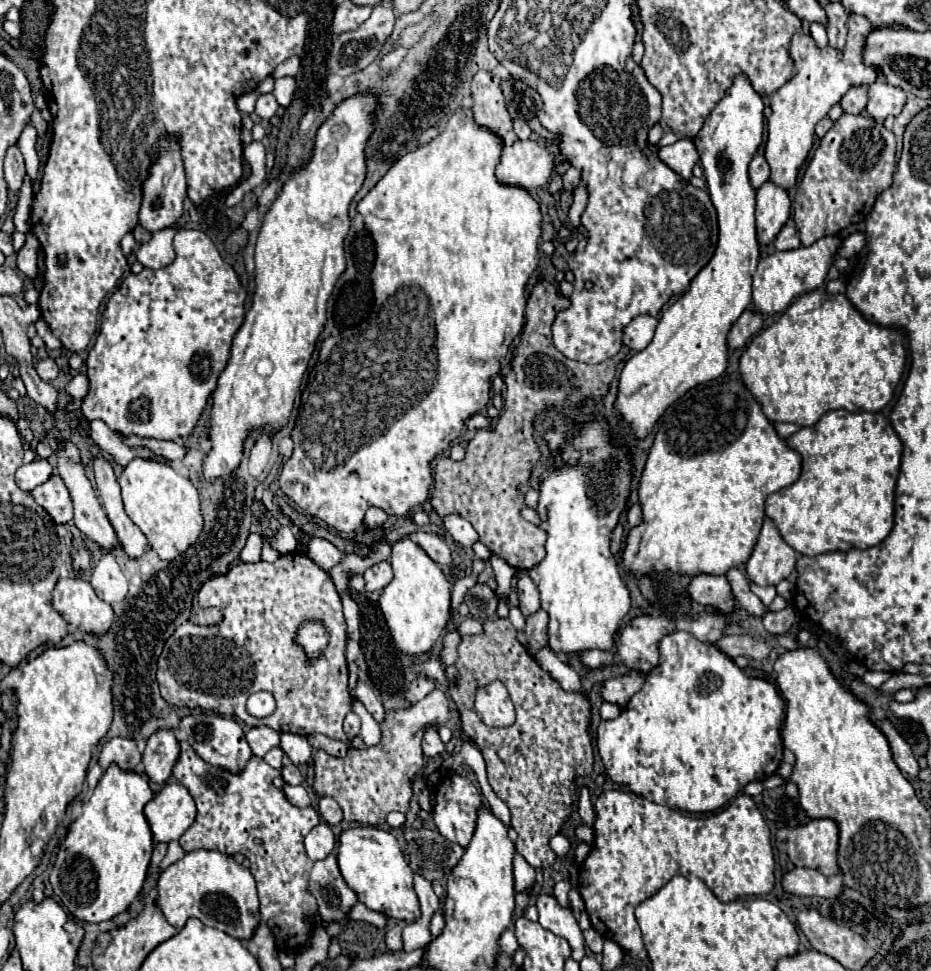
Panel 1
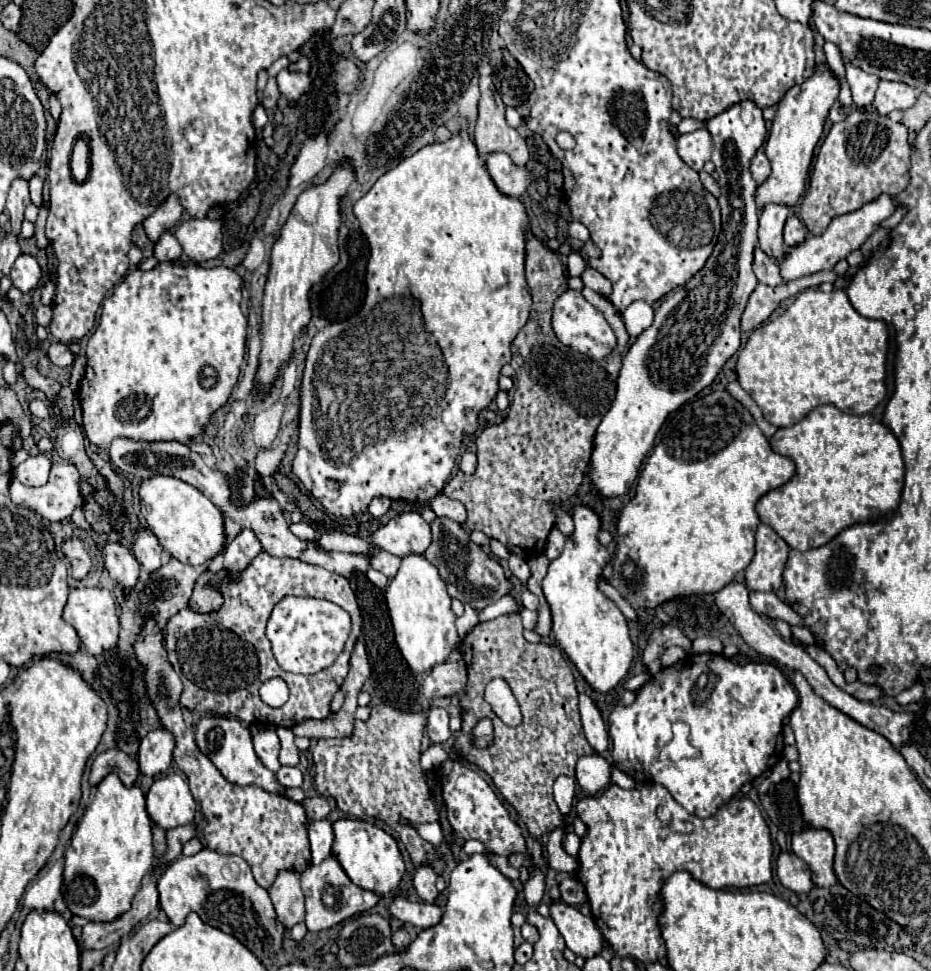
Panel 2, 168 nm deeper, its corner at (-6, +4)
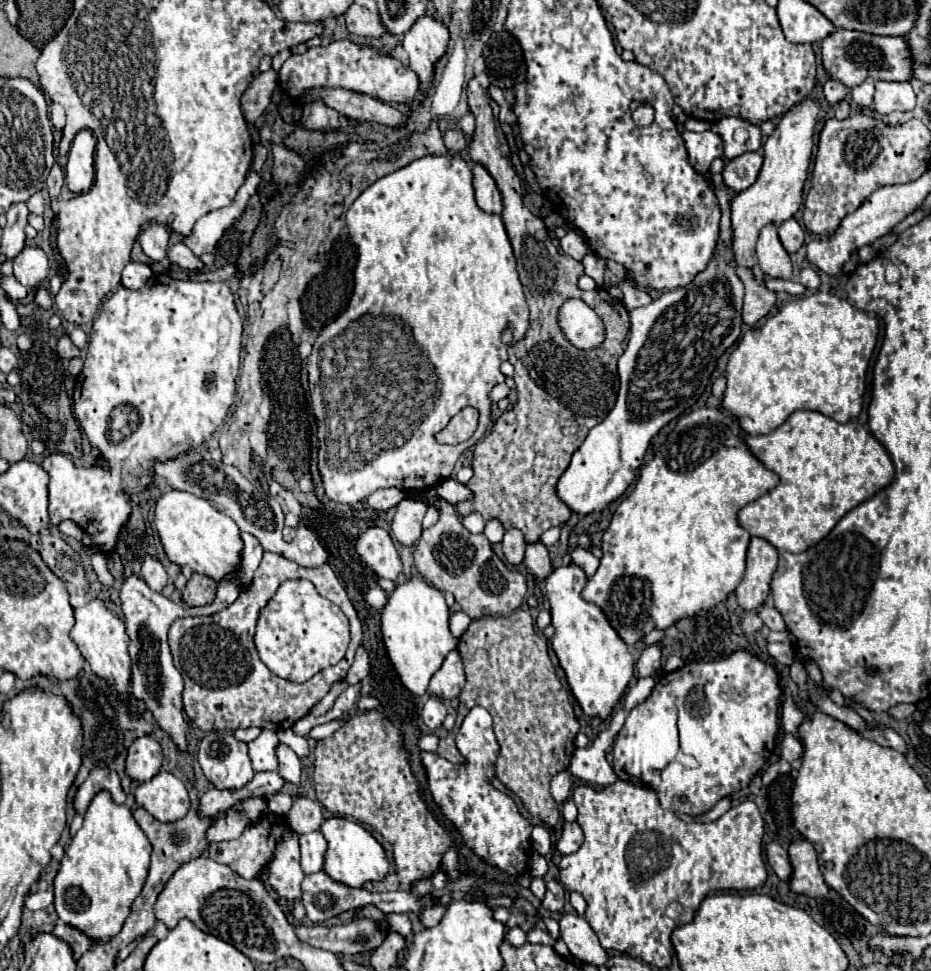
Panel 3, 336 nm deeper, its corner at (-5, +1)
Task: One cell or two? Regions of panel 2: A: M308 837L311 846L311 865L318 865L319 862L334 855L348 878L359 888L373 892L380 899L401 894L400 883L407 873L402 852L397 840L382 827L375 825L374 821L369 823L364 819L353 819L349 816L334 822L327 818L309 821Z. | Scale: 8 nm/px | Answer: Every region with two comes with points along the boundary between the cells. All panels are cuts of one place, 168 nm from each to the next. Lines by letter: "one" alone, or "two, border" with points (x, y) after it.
A: two, border (333, 822), (334, 838), (331, 845), (331, 852), (333, 854)

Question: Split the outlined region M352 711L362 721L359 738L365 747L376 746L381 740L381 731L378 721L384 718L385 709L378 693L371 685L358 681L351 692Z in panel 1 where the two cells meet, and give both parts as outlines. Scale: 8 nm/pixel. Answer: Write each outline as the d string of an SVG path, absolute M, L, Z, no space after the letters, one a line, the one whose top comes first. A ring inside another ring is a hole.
M358 681L351 695L363 702L366 710L372 714L375 720L380 721L384 718L385 709L382 705L382 701L380 701L378 693L374 691L371 685L366 685Z
M351 695L352 711L359 716L362 721L362 727L360 728L359 738L365 747L376 746L381 740L381 731L378 725L378 721L372 717L372 714L366 710L363 702Z

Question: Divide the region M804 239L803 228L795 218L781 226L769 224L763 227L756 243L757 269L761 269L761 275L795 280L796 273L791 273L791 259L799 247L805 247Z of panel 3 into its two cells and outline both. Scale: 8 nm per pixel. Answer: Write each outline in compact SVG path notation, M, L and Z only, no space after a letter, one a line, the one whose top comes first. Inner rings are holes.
M795 218L783 222L781 226L778 226L777 231L783 248L785 248L791 256L795 256L799 247L801 247L801 249L805 247L805 233L801 224L799 224Z
M769 224L760 231L756 243L758 271L761 275L772 278L795 280L796 273L791 273L791 259L793 257L783 248L778 236L778 226Z

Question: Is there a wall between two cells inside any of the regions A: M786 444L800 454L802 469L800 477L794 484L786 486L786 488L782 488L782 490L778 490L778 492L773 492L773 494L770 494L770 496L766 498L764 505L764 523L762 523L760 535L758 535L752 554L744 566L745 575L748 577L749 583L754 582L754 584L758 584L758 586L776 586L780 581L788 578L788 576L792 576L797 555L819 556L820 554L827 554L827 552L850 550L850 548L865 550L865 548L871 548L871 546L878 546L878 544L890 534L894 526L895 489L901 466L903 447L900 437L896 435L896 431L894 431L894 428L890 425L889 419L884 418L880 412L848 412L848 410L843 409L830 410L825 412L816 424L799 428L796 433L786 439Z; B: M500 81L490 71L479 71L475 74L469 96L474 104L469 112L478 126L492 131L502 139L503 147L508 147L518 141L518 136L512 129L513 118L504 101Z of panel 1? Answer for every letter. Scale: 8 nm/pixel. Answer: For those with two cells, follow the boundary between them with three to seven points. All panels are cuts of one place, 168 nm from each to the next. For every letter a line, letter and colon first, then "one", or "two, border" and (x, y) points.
A: two, border (765, 517), (774, 524), (779, 535), (797, 554)
B: one

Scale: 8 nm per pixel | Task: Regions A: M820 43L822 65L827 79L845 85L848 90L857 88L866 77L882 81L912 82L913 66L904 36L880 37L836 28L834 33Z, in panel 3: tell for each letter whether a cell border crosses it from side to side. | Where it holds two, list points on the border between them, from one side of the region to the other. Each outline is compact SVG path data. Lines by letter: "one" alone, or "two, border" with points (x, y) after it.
A: one

